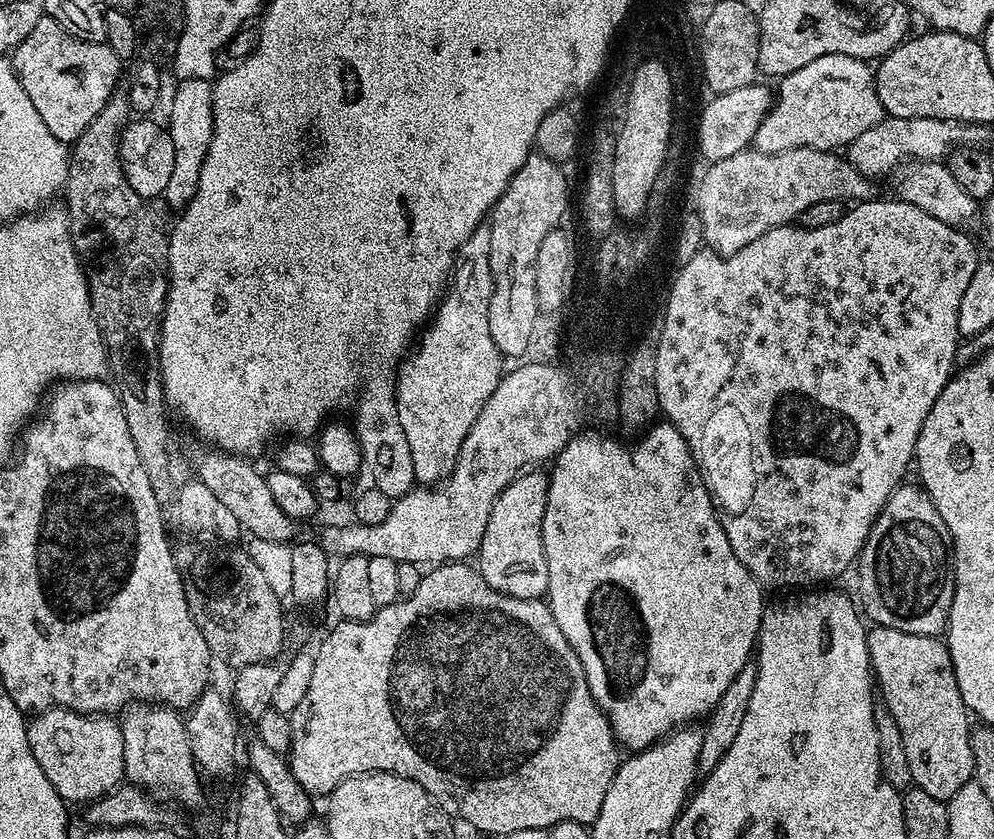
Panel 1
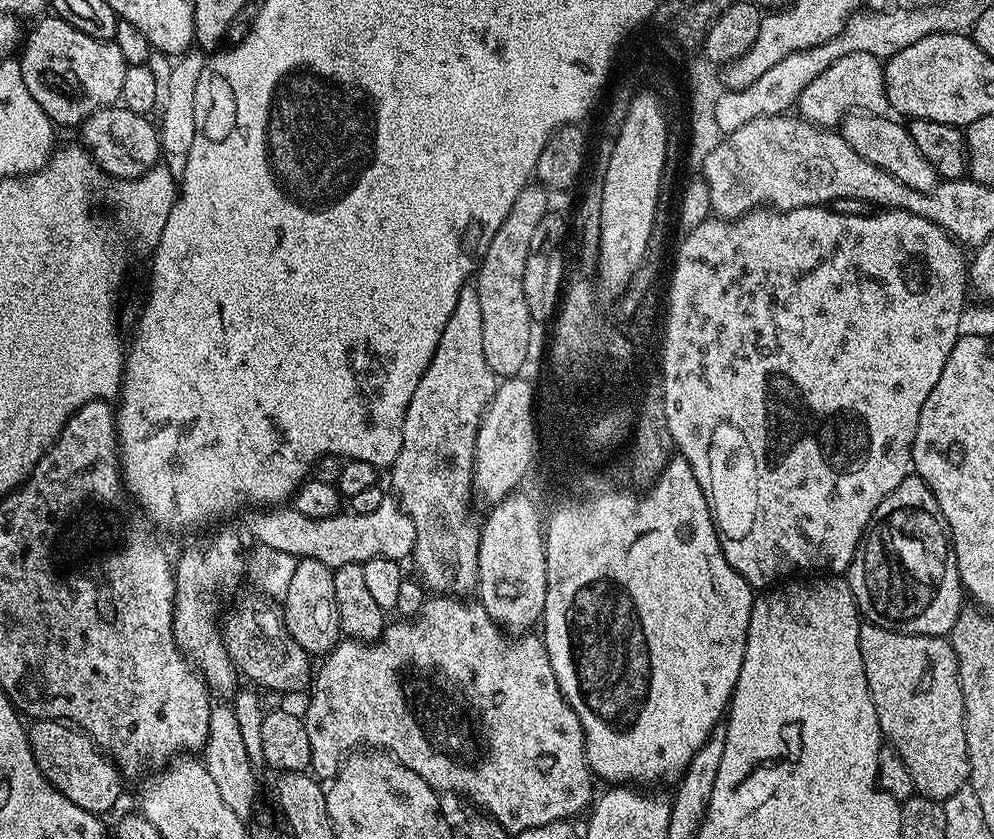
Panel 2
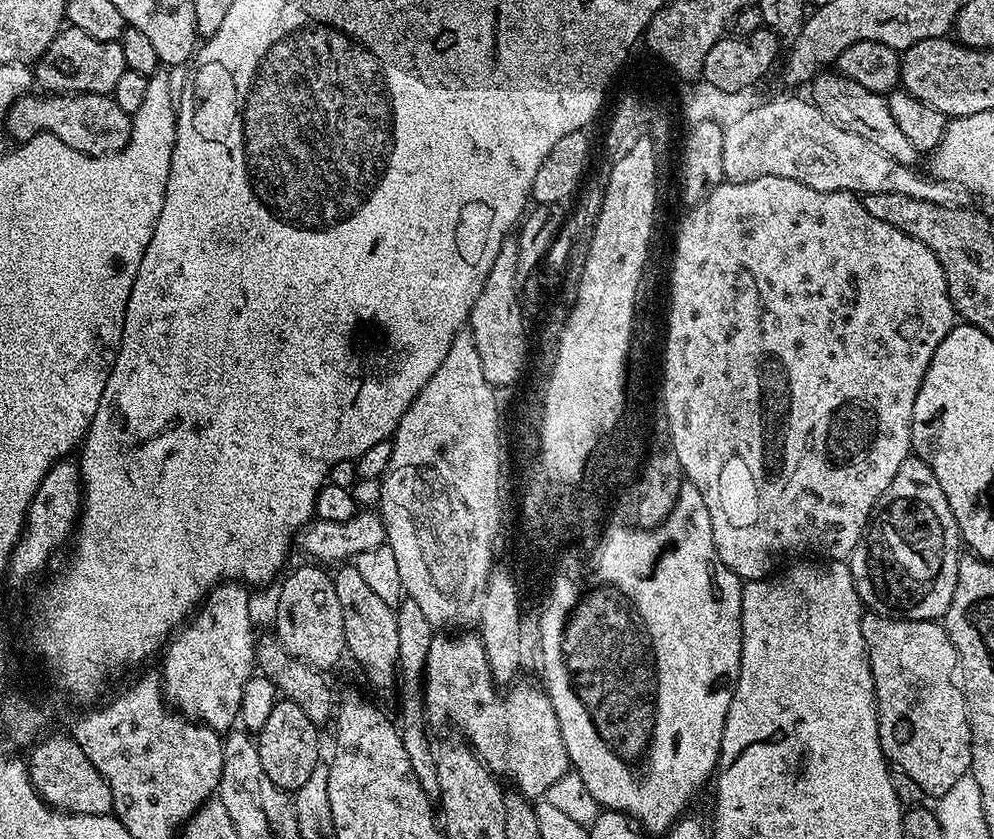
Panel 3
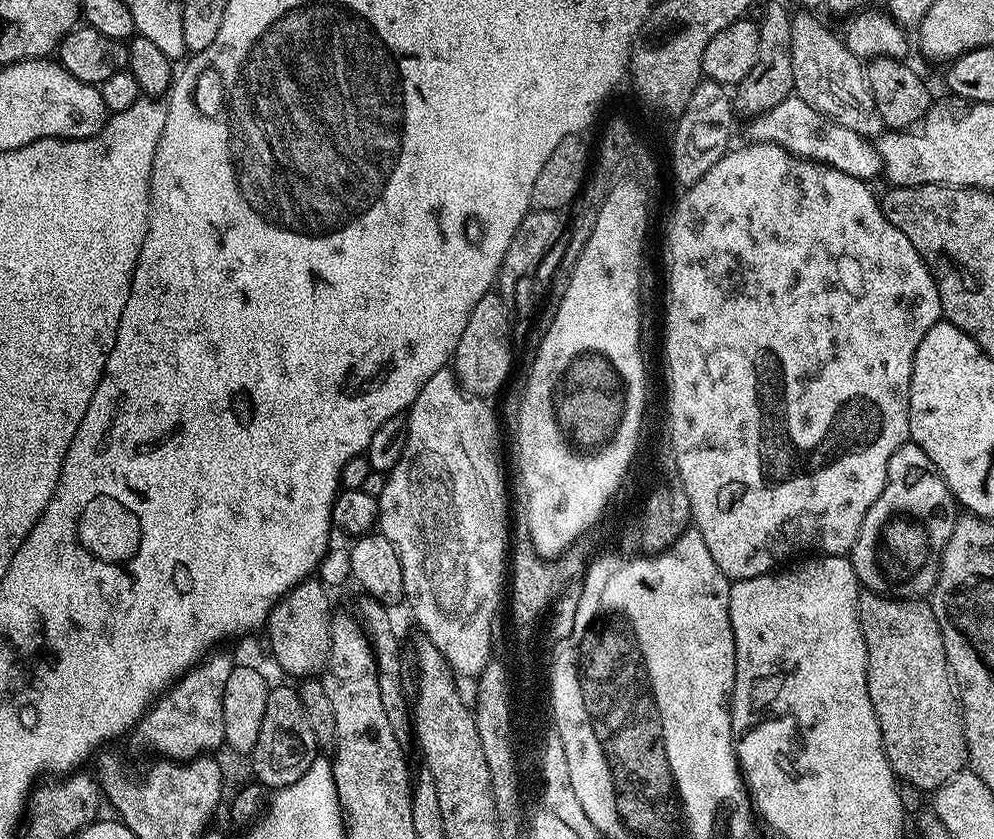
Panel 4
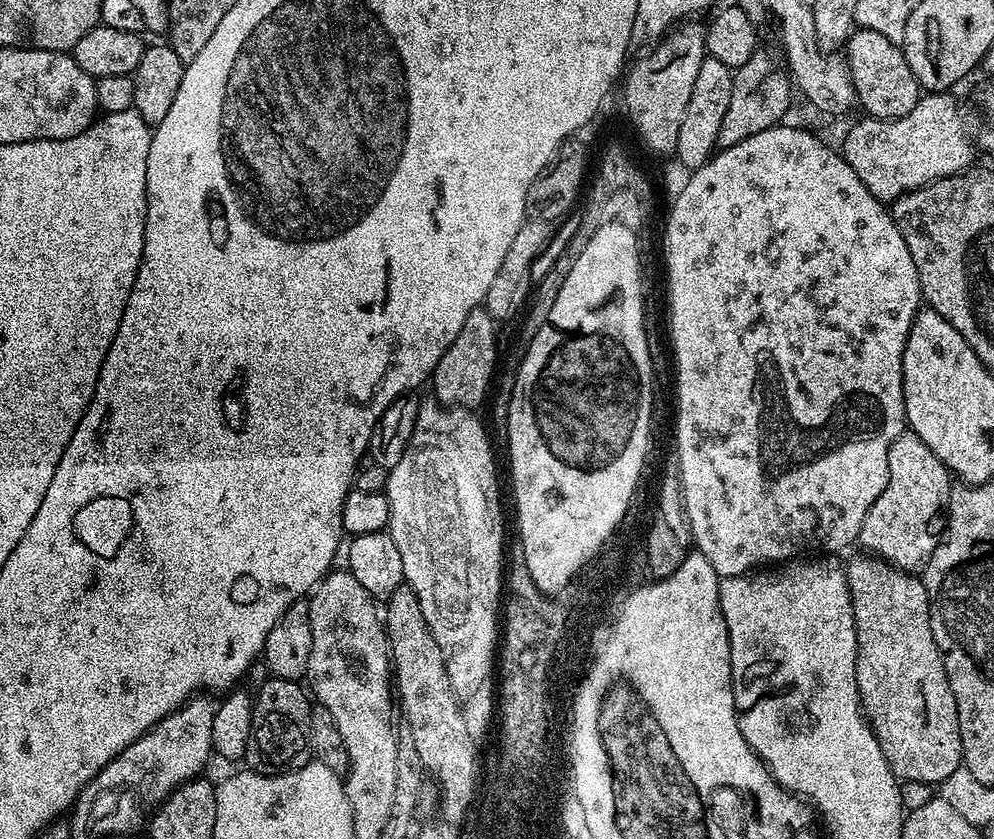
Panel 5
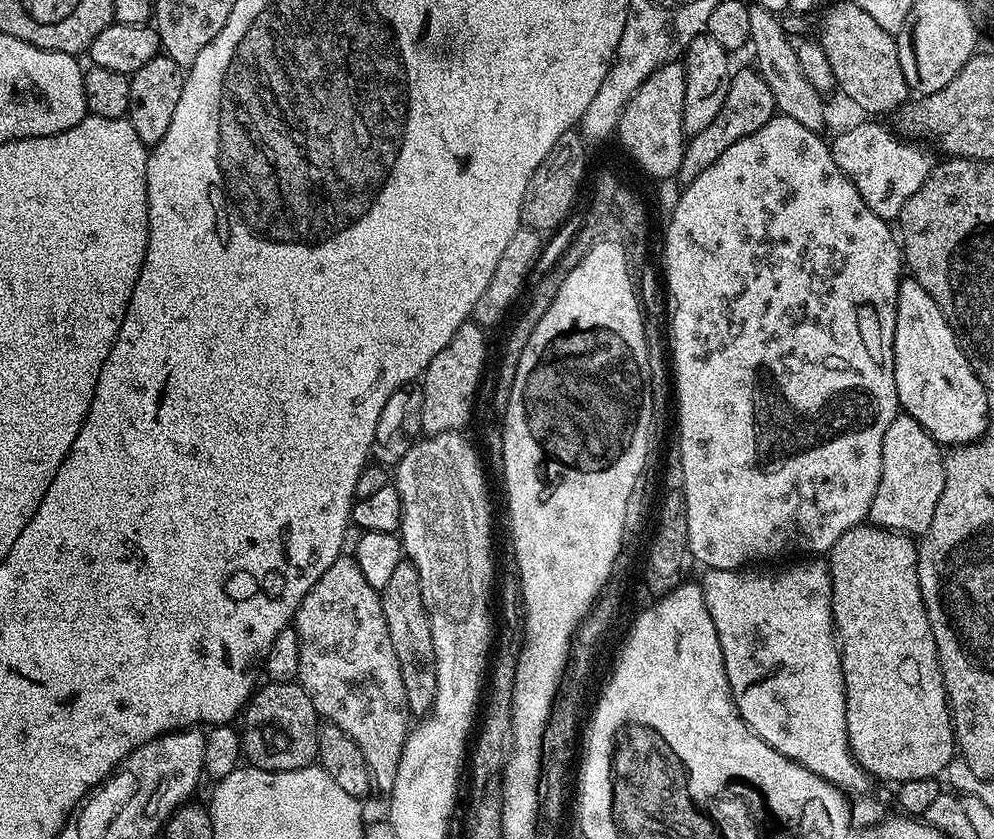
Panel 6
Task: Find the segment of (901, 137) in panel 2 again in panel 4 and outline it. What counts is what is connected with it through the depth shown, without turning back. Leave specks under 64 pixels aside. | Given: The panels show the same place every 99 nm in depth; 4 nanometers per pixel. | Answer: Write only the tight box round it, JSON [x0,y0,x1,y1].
[792,10,886,138]

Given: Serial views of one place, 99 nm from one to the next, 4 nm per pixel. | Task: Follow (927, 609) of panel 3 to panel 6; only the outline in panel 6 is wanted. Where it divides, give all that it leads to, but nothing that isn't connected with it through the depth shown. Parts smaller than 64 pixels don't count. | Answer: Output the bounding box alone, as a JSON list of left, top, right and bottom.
[868,414,944,538]

